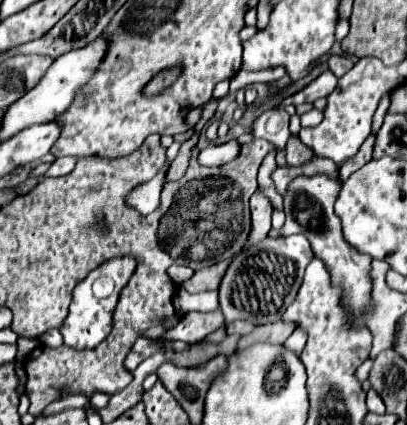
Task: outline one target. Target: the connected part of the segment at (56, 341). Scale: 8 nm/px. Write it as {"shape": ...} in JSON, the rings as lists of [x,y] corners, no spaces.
{"shape":[[[53,329],[53,331],[43,333],[43,337],[39,337],[39,339],[41,339],[41,343],[47,345],[47,347],[61,347],[61,345],[63,345],[63,337],[61,337],[59,329]]]}

